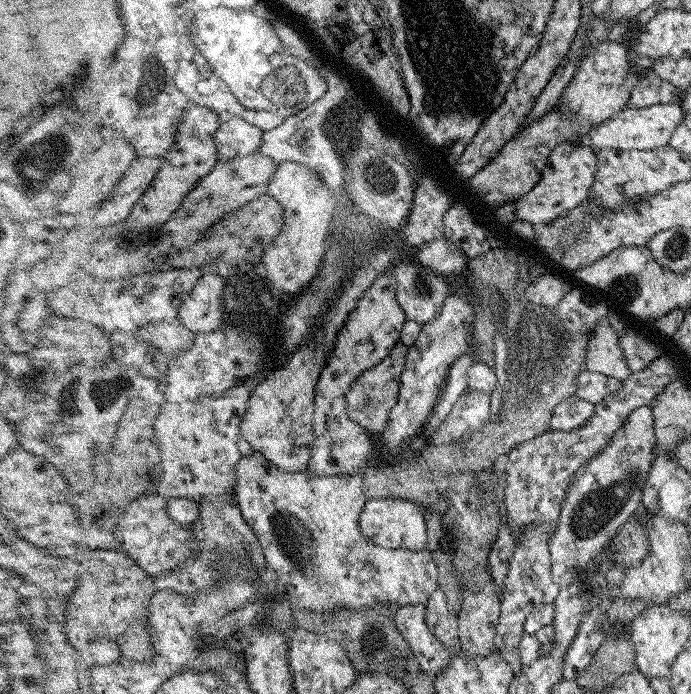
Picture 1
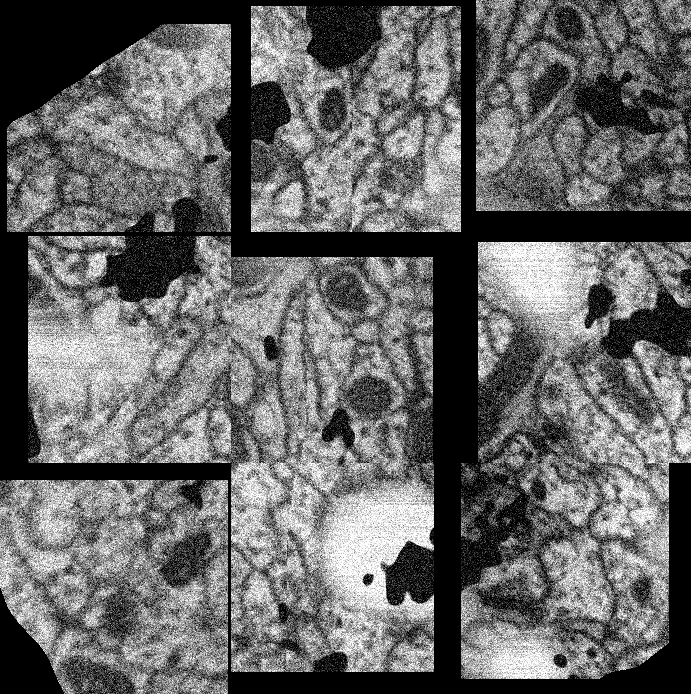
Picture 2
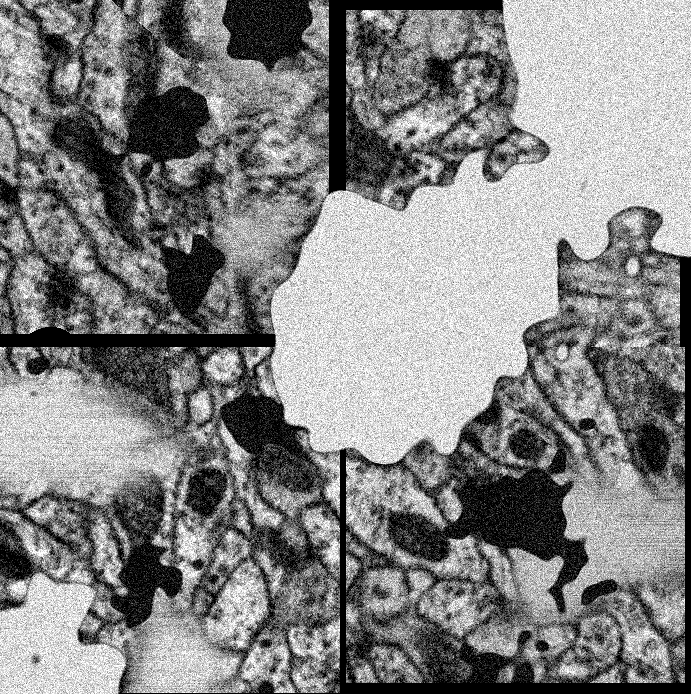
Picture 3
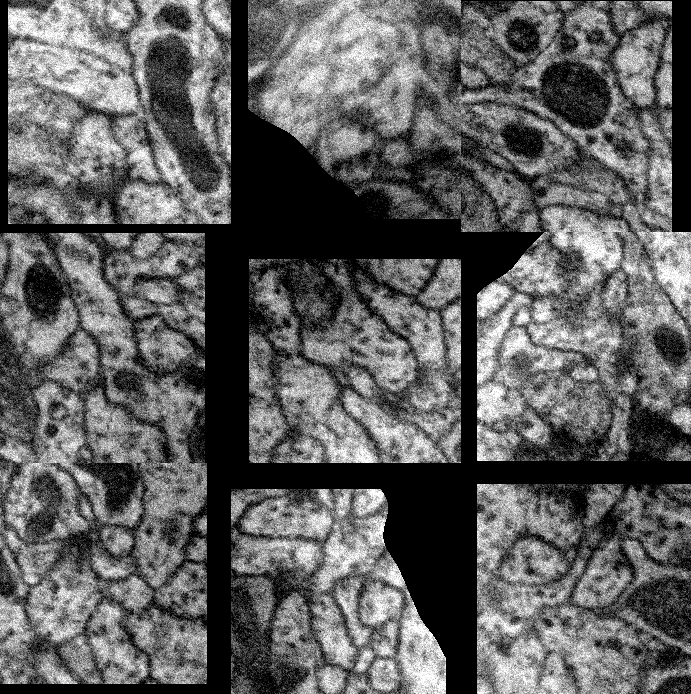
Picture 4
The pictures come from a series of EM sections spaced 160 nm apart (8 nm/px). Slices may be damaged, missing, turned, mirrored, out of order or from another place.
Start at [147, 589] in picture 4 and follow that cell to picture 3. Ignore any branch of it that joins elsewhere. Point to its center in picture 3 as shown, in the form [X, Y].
[499, 570]

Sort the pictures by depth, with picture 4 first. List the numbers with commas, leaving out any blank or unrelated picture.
4, 3, 2, 1

